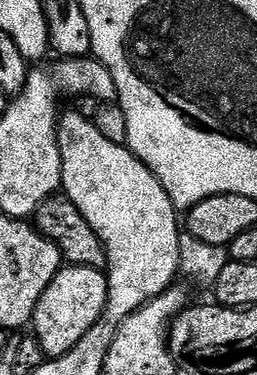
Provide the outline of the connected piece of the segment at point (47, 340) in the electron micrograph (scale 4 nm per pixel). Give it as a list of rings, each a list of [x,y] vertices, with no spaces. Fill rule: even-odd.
[[[81,264],[61,267],[54,282],[46,286],[42,298],[38,298],[38,306],[32,315],[30,325],[34,337],[40,344],[45,357],[65,356],[102,318],[106,310],[108,297],[108,277],[104,272],[87,268]]]

